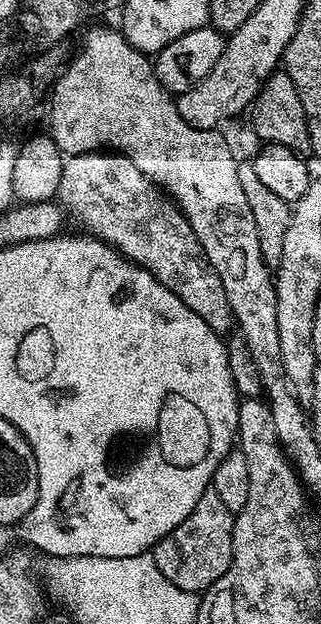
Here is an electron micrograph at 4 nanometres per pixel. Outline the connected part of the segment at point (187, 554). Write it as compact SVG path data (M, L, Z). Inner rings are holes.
M209 488L201 500L197 500L193 512L189 512L189 516L185 516L185 520L181 520L181 524L169 532L169 536L162 538L153 547L155 563L157 568L161 568L161 576L185 592L199 594L208 590L213 583L221 580L221 576L225 576L229 568L233 556L234 527L235 515L225 508L214 488Z

